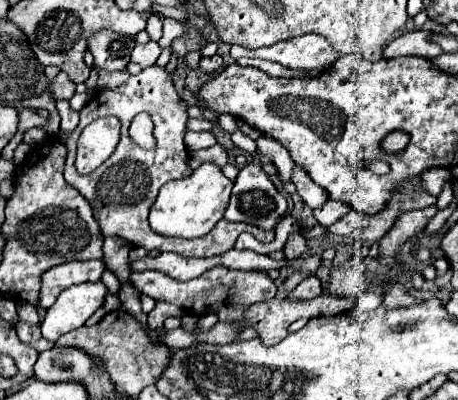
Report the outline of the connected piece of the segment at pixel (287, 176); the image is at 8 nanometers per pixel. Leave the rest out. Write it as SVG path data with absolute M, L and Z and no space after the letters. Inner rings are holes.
M264 135L256 139L256 147L258 147L258 153L260 153L260 155L268 157L268 159L278 167L280 179L282 179L284 183L290 183L290 181L292 181L294 163L292 163L288 151L286 151L280 143L276 143L276 141L272 141L272 139L264 137Z

